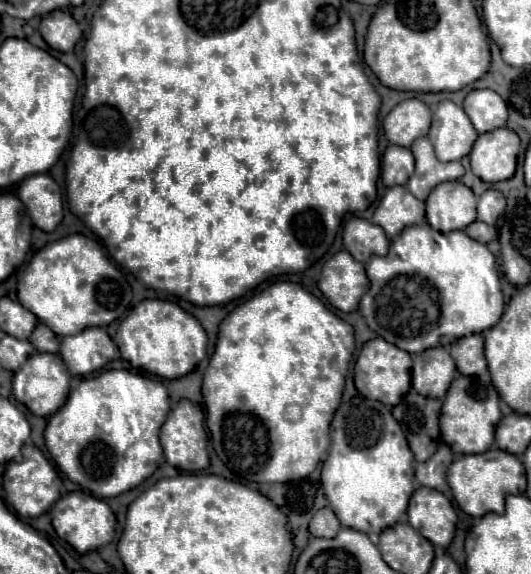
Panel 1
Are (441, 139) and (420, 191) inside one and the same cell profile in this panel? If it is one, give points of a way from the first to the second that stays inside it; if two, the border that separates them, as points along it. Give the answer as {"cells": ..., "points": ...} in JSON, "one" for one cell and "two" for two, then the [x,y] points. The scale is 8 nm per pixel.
{"cells":"two","points":[[428,136],[430,143],[432,143],[432,145],[434,146],[435,154],[437,154],[437,158],[440,161],[462,162]]}

